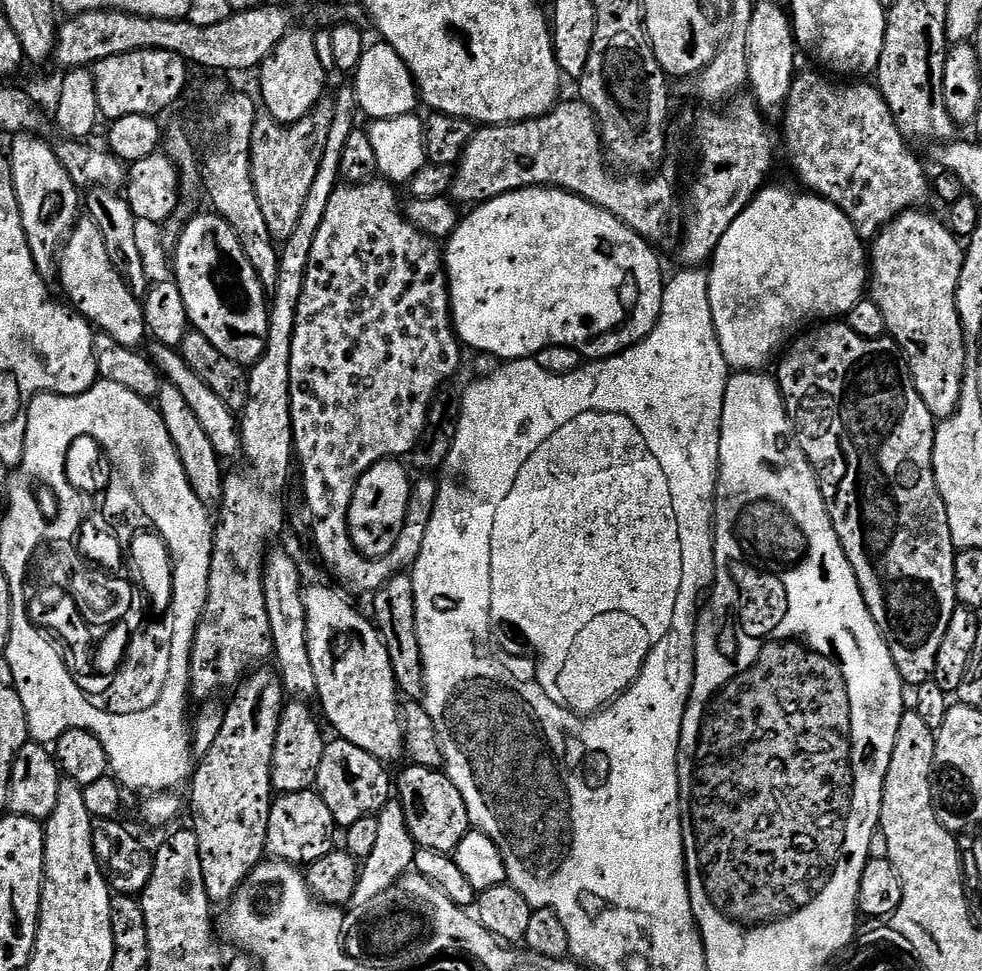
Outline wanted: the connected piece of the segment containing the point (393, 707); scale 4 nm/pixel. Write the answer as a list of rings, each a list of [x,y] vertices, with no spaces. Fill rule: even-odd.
[[[308,587],[302,592],[310,666],[314,666],[316,696],[324,707],[323,719],[336,727],[339,739],[349,740],[374,758],[391,762],[403,757],[405,751],[402,704],[396,701],[398,689],[390,654],[375,623],[351,608],[336,592]]]

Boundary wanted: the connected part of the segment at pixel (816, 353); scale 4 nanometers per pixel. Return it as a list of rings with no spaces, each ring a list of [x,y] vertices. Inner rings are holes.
[[[828,322],[821,323],[819,326],[813,327],[812,330],[812,340],[810,337],[804,336],[805,334],[800,334],[787,345],[786,351],[779,357],[779,360],[781,359],[780,365],[778,365],[779,360],[775,365],[775,368],[777,368],[776,372],[774,371],[774,379],[776,385],[780,388],[780,396],[784,400],[784,408],[788,411],[790,428],[794,433],[796,446],[804,453],[804,456],[810,462],[810,466],[816,471],[820,493],[823,494],[824,504],[828,507],[828,516],[832,519],[832,525],[838,534],[840,544],[844,548],[844,553],[847,554],[850,566],[854,570],[862,598],[866,602],[870,614],[875,618],[876,624],[880,628],[880,633],[884,636],[884,641],[892,649],[892,657],[896,659],[896,667],[900,670],[901,680],[905,682],[913,680],[913,685],[919,686],[933,675],[936,651],[939,650],[940,640],[946,636],[945,629],[940,622],[940,618],[946,608],[945,600],[949,599],[951,601],[956,595],[956,587],[954,586],[954,549],[948,523],[946,522],[946,510],[942,507],[939,499],[933,498],[936,492],[936,479],[932,473],[934,417],[928,411],[928,407],[922,402],[922,398],[913,388],[913,385],[906,379],[906,372],[902,364],[902,369],[900,369],[900,364],[896,361],[898,349],[895,340],[891,338],[878,340],[866,338],[866,344],[870,346],[868,352],[858,354],[856,360],[852,360],[852,364],[844,370],[840,382],[830,382],[828,384]],[[896,420],[904,420],[904,425],[896,425]]]

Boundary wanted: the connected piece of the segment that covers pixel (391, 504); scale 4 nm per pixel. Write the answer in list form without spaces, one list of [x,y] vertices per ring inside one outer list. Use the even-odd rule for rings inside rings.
[[[392,458],[382,460],[382,466],[376,465],[376,470],[371,472],[368,468],[356,481],[356,487],[352,489],[352,501],[348,507],[348,537],[352,545],[363,556],[384,556],[392,551],[392,547],[398,542],[402,534],[402,526],[408,509],[409,494],[412,492],[413,481],[409,479],[398,492],[398,500],[394,500],[390,494],[392,490],[392,478],[394,478],[394,466]],[[386,478],[386,482],[382,482]]]

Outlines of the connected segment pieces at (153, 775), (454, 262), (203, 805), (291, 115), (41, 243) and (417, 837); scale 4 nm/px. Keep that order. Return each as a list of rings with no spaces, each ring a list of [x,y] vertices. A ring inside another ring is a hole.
[[[16,592],[16,628],[10,626],[10,642],[6,659],[10,666],[10,674],[14,674],[14,686],[18,690],[18,698],[22,698],[22,706],[26,710],[28,735],[37,744],[55,745],[56,740],[66,730],[77,728],[94,734],[102,742],[102,750],[106,750],[106,758],[111,775],[121,789],[139,794],[153,792],[171,792],[179,789],[180,783],[189,779],[194,768],[192,752],[193,733],[190,724],[180,716],[168,716],[167,699],[158,699],[149,708],[142,707],[137,712],[114,714],[98,710],[92,706],[89,697],[76,685],[77,677],[67,668],[61,649],[55,648],[49,637],[32,623],[28,616],[29,597],[26,592]]]
[[[525,186],[516,192],[507,192],[495,196],[492,200],[485,200],[471,209],[468,217],[464,216],[452,231],[442,248],[442,264],[446,269],[448,282],[448,307],[452,330],[456,339],[465,349],[473,348],[476,352],[485,352],[488,356],[497,356],[497,361],[527,360],[535,357],[546,346],[557,344],[573,348],[581,357],[589,361],[605,360],[608,356],[617,356],[625,348],[631,348],[640,340],[645,340],[650,330],[660,316],[660,304],[664,293],[665,281],[660,280],[660,260],[651,248],[649,241],[640,236],[632,228],[628,228],[614,214],[602,210],[596,204],[583,200],[573,192],[566,192],[563,188],[547,186]]]
[[[260,666],[255,670],[249,671],[244,679],[240,681],[238,687],[235,689],[236,697],[232,701],[227,702],[223,709],[224,721],[222,728],[218,731],[218,736],[214,739],[214,744],[210,746],[210,750],[205,756],[199,757],[198,763],[195,765],[194,771],[190,776],[190,785],[192,784],[192,824],[196,837],[198,838],[198,854],[202,862],[202,878],[206,886],[206,894],[208,899],[212,901],[213,905],[224,906],[231,901],[235,892],[240,889],[241,882],[250,875],[255,868],[265,859],[266,853],[264,847],[266,846],[266,830],[268,829],[268,815],[272,809],[272,802],[274,799],[274,789],[272,787],[272,754],[274,750],[274,742],[276,736],[256,736],[256,732],[276,732],[280,725],[280,715],[284,712],[286,703],[286,693],[284,690],[284,683],[280,680],[279,675],[271,667]],[[248,748],[256,748],[256,780],[252,780],[252,752],[248,752]]]
[[[289,32],[277,42],[272,55],[264,59],[258,69],[260,75],[260,96],[262,108],[277,124],[296,124],[312,115],[313,108],[321,103],[324,96],[324,62],[316,49],[316,40],[308,32]]]
[[[16,134],[11,137],[12,149],[6,152],[12,168],[12,185],[22,218],[22,230],[41,277],[55,273],[62,245],[76,226],[82,212],[82,192],[66,174],[66,166],[56,156],[56,149],[38,134]]]
[[[408,766],[400,777],[395,777],[394,792],[404,811],[412,841],[429,852],[455,853],[458,842],[470,830],[469,804],[462,802],[462,794],[458,794],[448,775],[434,768]]]

